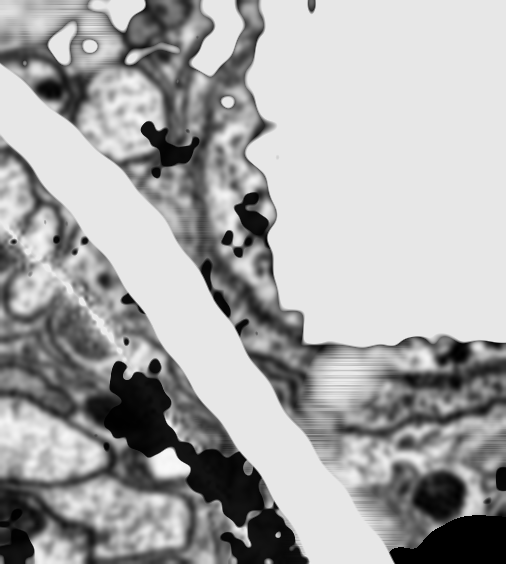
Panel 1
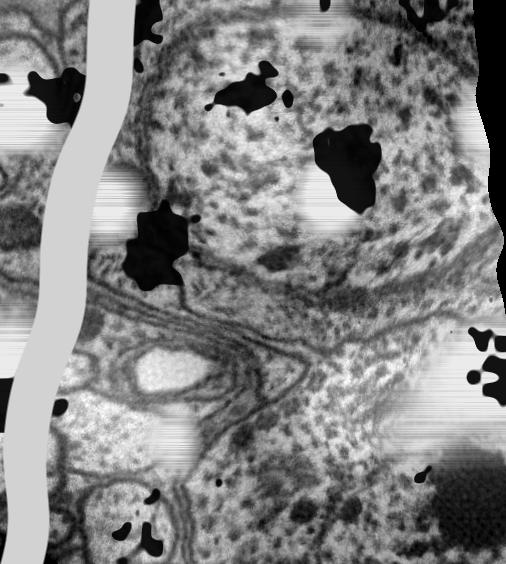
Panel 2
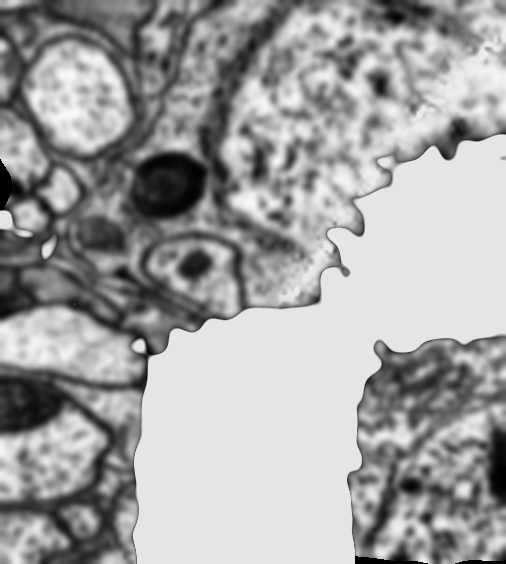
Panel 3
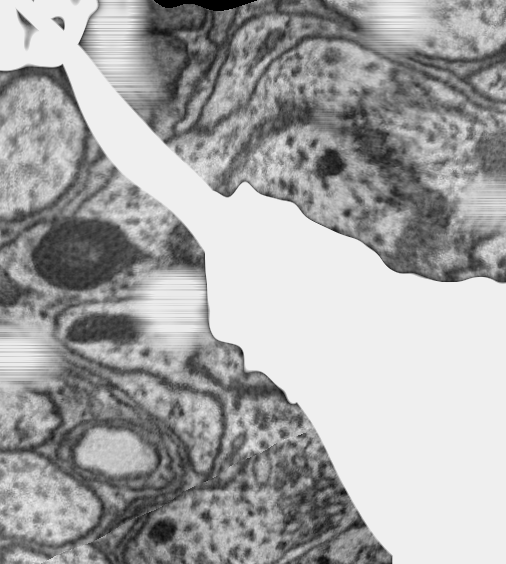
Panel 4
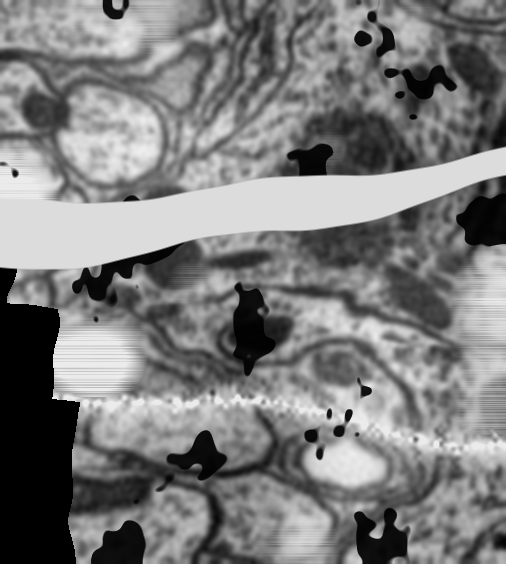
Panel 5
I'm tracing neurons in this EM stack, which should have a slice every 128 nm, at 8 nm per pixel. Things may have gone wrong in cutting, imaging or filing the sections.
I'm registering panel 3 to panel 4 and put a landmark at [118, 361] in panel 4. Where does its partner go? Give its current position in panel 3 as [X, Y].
[218, 297]

